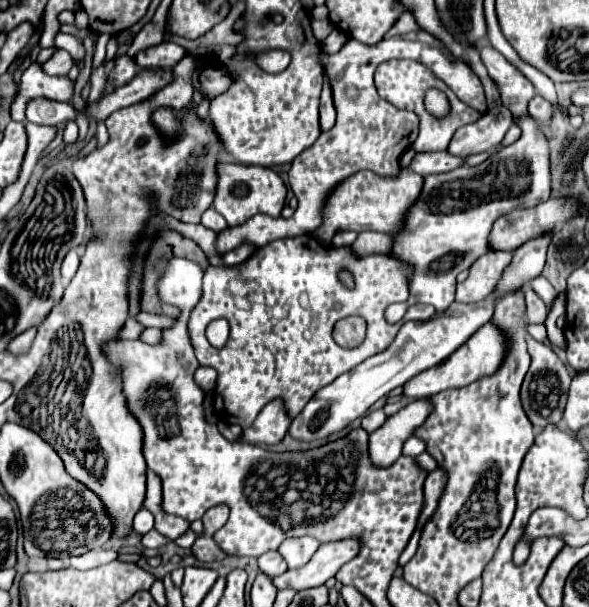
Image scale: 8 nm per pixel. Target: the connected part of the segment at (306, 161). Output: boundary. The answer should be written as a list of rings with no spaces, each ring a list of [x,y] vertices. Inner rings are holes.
[[[417,31],[401,37],[383,39],[375,45],[365,45],[355,39],[349,39],[341,53],[327,57],[327,69],[331,77],[333,87],[333,103],[336,109],[335,127],[329,131],[323,131],[319,139],[313,143],[313,151],[301,153],[289,169],[289,181],[293,181],[293,191],[299,199],[299,207],[291,219],[283,217],[273,218],[269,215],[257,213],[255,217],[247,219],[243,225],[227,227],[217,233],[215,247],[225,253],[231,251],[243,243],[261,247],[281,237],[293,237],[303,233],[313,233],[323,223],[323,209],[325,199],[333,193],[333,189],[345,181],[347,177],[359,173],[359,171],[373,171],[377,175],[393,177],[400,170],[400,155],[409,148],[418,135],[419,121],[417,113],[413,111],[401,111],[393,107],[391,103],[383,101],[373,85],[373,73],[379,63],[389,59],[413,59],[423,63],[427,69],[435,73],[441,81],[447,81],[451,91],[469,107],[475,107],[477,111],[487,109],[485,91],[479,81],[479,77],[471,71],[465,59],[457,59],[451,55],[451,51],[433,35],[427,31]]]

